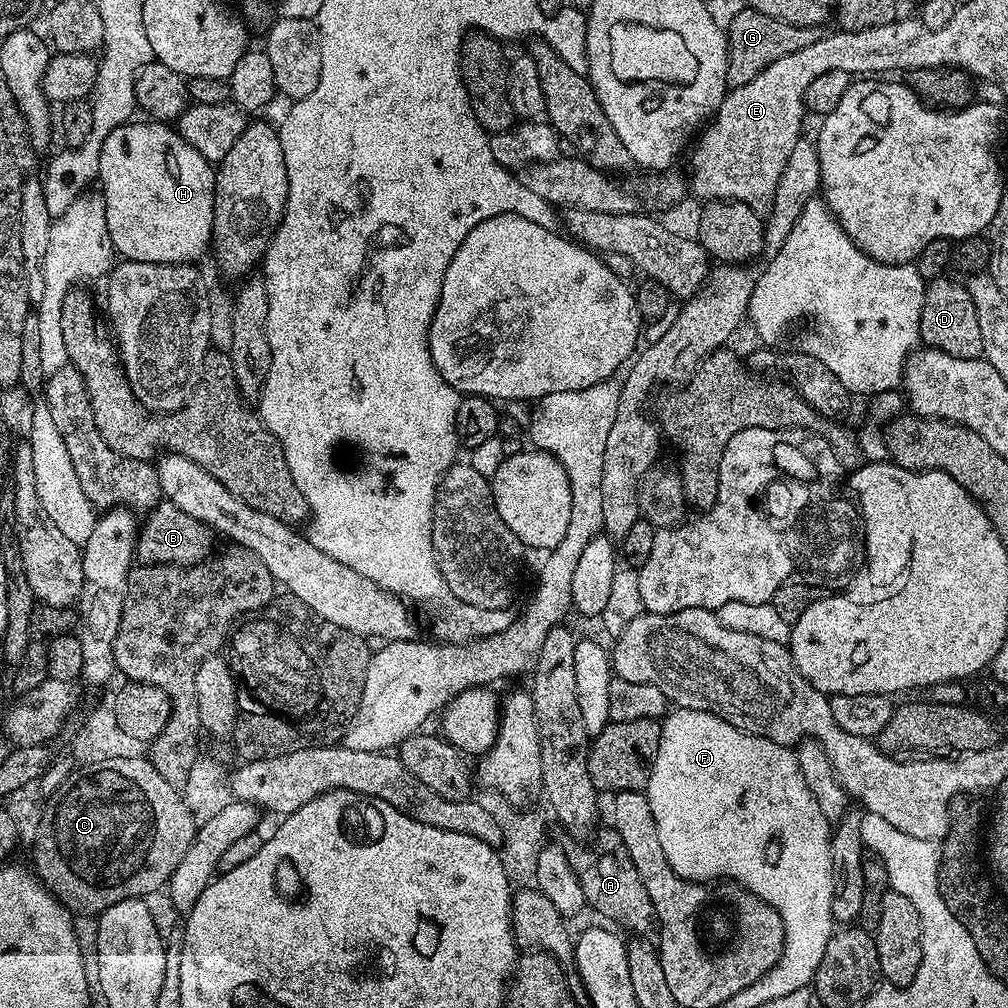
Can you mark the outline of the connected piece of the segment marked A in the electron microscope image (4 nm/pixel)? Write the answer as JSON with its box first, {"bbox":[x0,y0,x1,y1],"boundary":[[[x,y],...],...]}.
{"bbox":[566,830,654,932],"boundary":[[[615,830],[608,832],[597,831],[591,841],[592,848],[568,848],[566,855],[568,864],[574,870],[578,882],[582,886],[584,903],[593,908],[600,916],[605,916],[613,925],[624,928],[637,928],[644,932],[653,927],[654,913],[652,903],[646,894],[646,886],[622,842],[622,838]]]}

